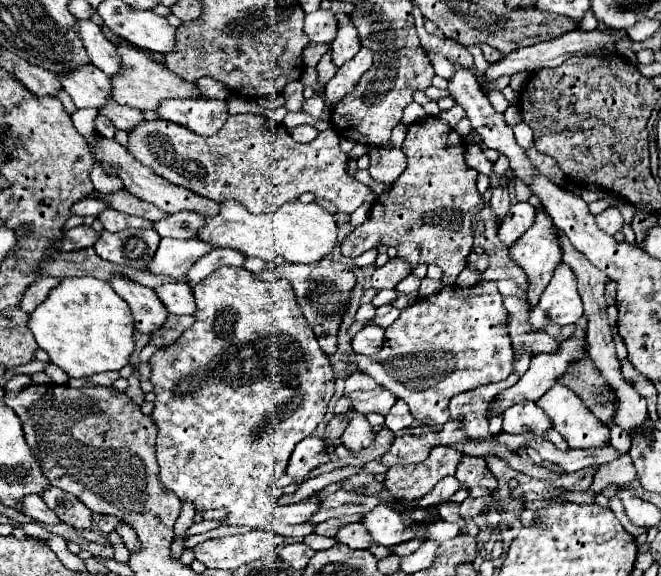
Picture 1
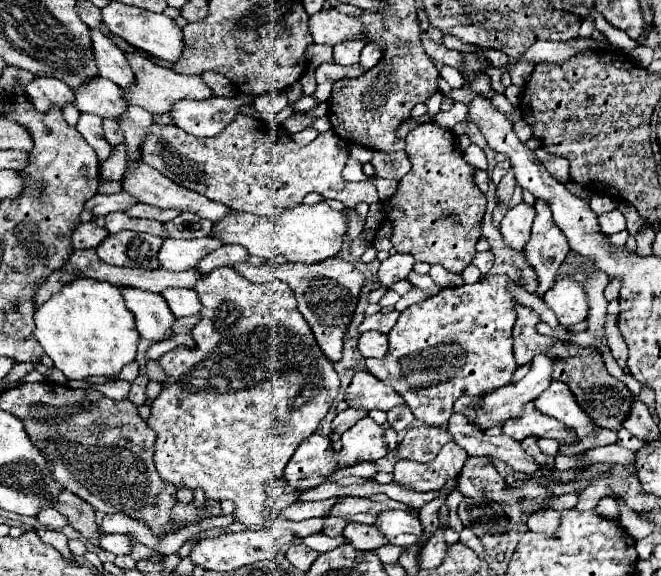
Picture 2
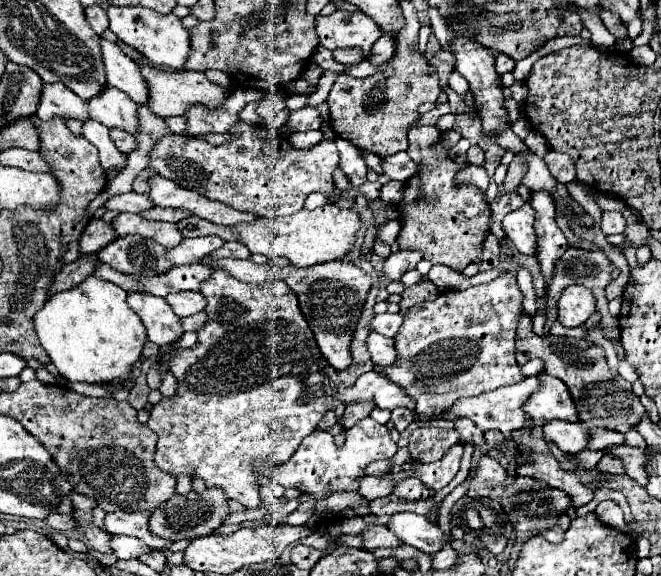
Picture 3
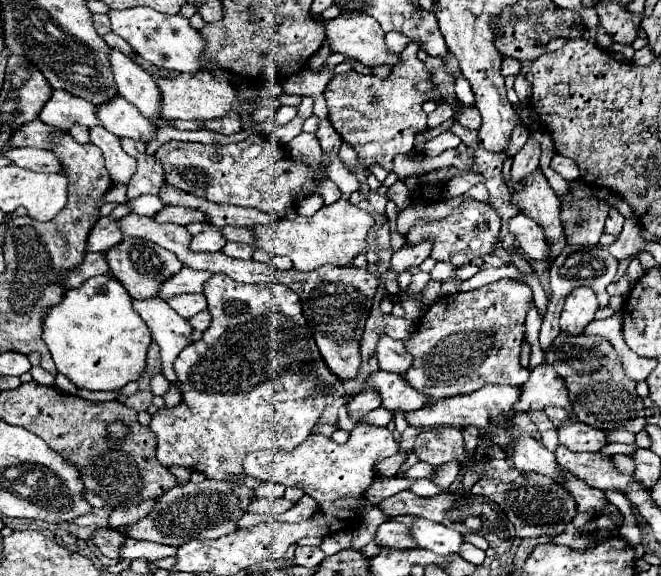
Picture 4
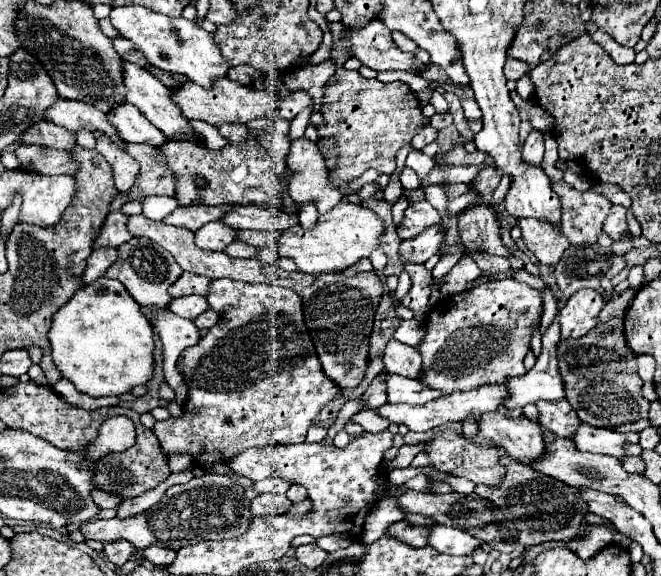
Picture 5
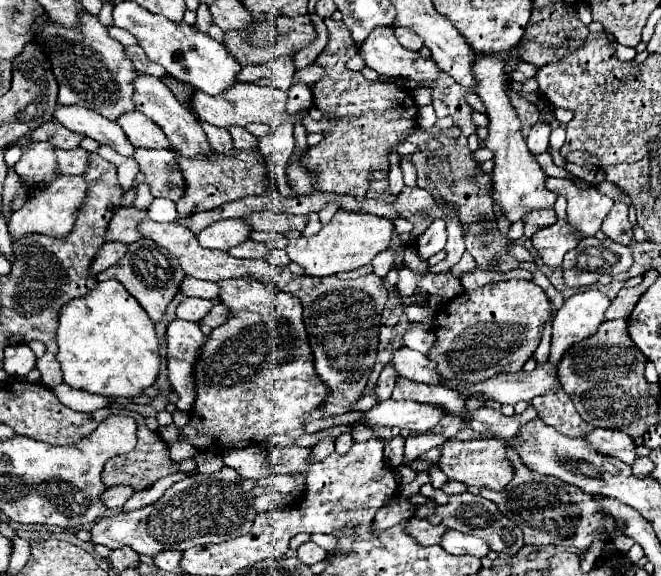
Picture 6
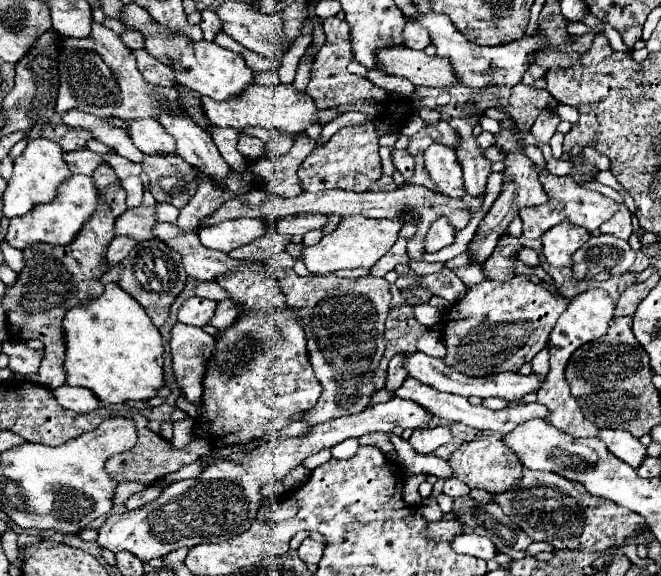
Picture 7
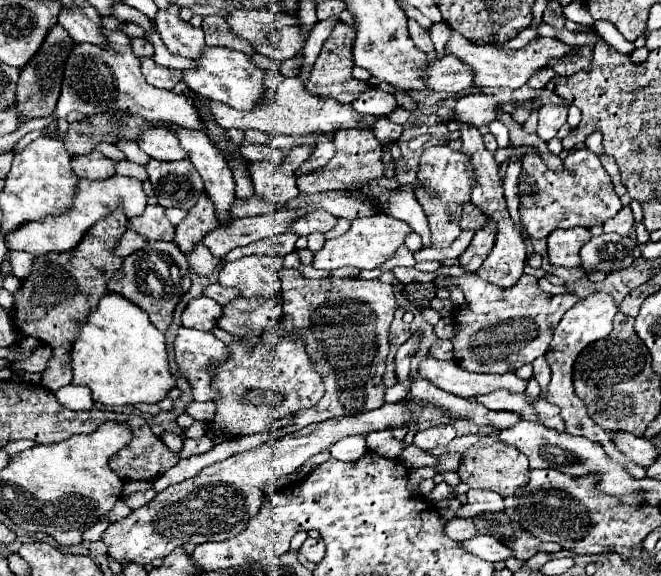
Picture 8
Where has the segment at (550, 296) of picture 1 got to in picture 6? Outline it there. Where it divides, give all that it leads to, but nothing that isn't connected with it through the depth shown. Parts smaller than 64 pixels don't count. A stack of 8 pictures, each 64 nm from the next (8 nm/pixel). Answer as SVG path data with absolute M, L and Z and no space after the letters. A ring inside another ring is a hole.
M584 288L570 296L552 322L550 360L560 364L562 356L580 340L594 336L604 322L610 298L598 288Z

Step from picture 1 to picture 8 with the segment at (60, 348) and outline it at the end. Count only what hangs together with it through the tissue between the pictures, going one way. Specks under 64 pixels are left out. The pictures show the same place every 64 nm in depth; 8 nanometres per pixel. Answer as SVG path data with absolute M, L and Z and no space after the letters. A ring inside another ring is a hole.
M106 292L98 304L98 310L92 312L88 322L82 324L80 336L72 348L72 384L88 386L92 392L92 400L108 406L134 406L140 402L158 404L168 396L168 392L176 386L176 378L168 366L166 338L164 334L148 320L148 314L136 304L128 304L122 296L112 296Z

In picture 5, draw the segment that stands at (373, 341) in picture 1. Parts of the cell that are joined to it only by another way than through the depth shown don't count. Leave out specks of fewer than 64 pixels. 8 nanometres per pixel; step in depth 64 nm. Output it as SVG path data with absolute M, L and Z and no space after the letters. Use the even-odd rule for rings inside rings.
M388 342L386 354L384 354L384 366L390 374L400 374L406 378L420 378L424 364L418 350L402 344L402 342Z

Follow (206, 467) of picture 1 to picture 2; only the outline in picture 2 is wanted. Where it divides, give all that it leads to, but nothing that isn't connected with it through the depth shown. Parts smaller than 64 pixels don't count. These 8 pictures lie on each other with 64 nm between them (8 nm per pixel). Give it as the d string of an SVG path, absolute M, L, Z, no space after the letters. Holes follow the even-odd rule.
M222 266L212 270L208 276L204 276L198 284L196 284L196 292L202 300L202 320L200 324L196 324L196 328L192 330L192 336L196 340L194 348L184 348L178 346L172 352L164 354L158 362L160 366L166 370L168 384L162 386L160 396L152 402L152 414L148 418L148 426L158 434L156 440L156 452L154 452L154 462L158 468L158 474L162 476L162 480L172 482L176 488L180 486L190 486L192 490L202 486L206 496L210 496L212 500L234 500L236 510L234 514L238 516L238 522L244 522L246 526L264 526L270 518L270 512L264 510L264 502L266 502L266 482L274 480L274 478L282 478L282 470L286 468L288 460L292 458L292 454L296 452L296 448L300 446L300 442L304 438L308 438L312 432L316 432L318 424L322 422L322 418L328 414L332 402L338 396L340 390L340 380L338 374L332 366L332 362L320 352L320 346L314 340L314 334L308 326L308 322L304 320L304 316L298 312L296 308L296 298L294 292L288 288L286 282L282 280L272 280L268 284L256 284L250 282L246 278L242 278L240 274L236 274L230 266ZM328 498L320 502L298 502L298 504L288 506L282 514L288 520L306 520L312 516L326 516L334 504L336 504L336 498Z

